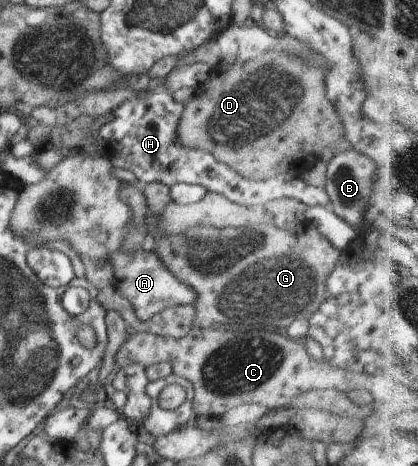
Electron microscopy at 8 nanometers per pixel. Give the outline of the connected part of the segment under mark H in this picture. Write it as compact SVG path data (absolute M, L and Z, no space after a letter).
M166 88L124 102L115 109L114 120L106 122L98 130L100 150L109 156L112 164L130 171L145 186L154 182L161 182L170 188L178 183L201 185L206 190L221 193L231 202L242 206L264 205L270 200L284 197L299 198L308 206L330 205L325 188L306 184L302 176L278 176L269 181L250 180L236 174L208 151L188 150L180 146L176 130L183 108Z

